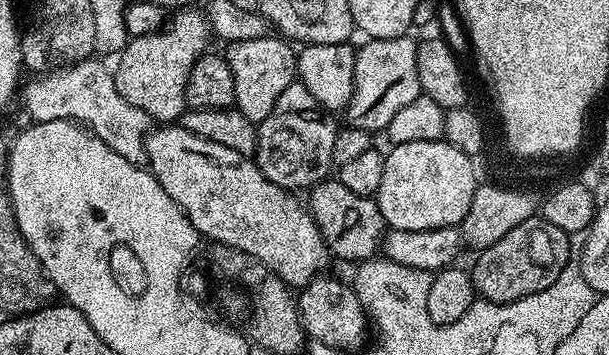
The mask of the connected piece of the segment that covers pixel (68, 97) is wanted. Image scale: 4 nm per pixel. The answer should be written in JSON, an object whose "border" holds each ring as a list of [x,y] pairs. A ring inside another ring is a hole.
{"border":[[[92,57],[92,58],[89,58],[89,59],[83,59],[80,63],[63,65],[63,66],[60,66],[58,69],[51,69],[51,70],[55,70],[55,71],[48,70],[46,73],[43,73],[43,74],[48,73],[48,75],[43,75],[43,76],[40,77],[40,79],[29,80],[28,83],[27,83],[27,88],[25,88],[26,83],[25,83],[25,86],[22,88],[22,91],[24,90],[23,91],[23,103],[21,103],[22,110],[28,111],[29,114],[31,115],[31,117],[32,117],[32,120],[34,120],[34,122],[37,122],[37,123],[48,123],[49,121],[57,121],[58,119],[66,119],[70,122],[78,123],[80,127],[90,131],[91,134],[96,135],[101,141],[105,141],[105,145],[109,145],[109,149],[113,149],[113,153],[121,153],[121,157],[125,157],[125,161],[129,161],[130,163],[142,164],[144,162],[144,160],[146,160],[146,158],[147,158],[147,136],[148,136],[149,132],[152,130],[153,120],[152,120],[151,116],[146,115],[146,113],[144,113],[144,111],[142,111],[141,109],[137,109],[137,105],[129,105],[129,101],[125,101],[125,97],[121,97],[120,95],[117,94],[117,92],[115,91],[115,77],[114,77],[112,68],[110,66],[106,67],[106,65],[103,64],[103,63],[98,63],[97,60],[98,60],[98,58],[95,58],[95,57]]]}

